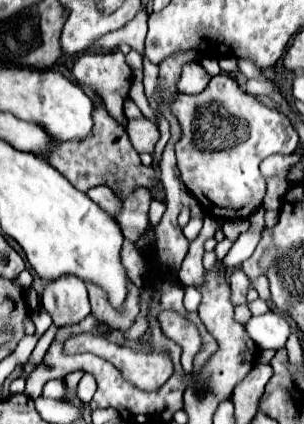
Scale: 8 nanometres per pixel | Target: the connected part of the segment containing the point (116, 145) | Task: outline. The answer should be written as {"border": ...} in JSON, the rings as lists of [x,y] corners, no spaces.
{"border":[[[95,105],[95,125],[91,139],[83,139],[83,143],[59,143],[55,141],[55,155],[51,155],[49,163],[79,191],[87,191],[97,185],[107,185],[119,195],[133,195],[137,187],[145,187],[151,191],[153,199],[163,201],[157,191],[157,173],[153,167],[145,167],[139,161],[139,153],[131,147],[127,131],[105,111],[103,105]]]}

